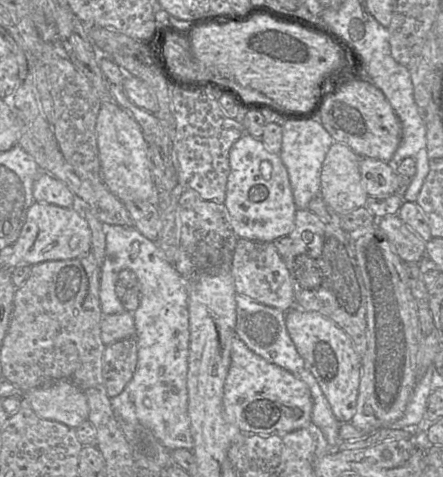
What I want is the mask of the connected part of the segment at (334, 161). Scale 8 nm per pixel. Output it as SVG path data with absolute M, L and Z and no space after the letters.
M334 142L331 147L329 148L326 157L324 159L323 165L322 165L322 170L321 170L321 190L320 190L320 195L324 199L324 201L339 215L344 215L352 210L355 210L360 207L364 207L366 204L366 201L369 197L367 194L366 190L364 189L362 185L362 180L361 180L361 175L360 175L360 158L366 158L366 157L359 157L356 153L354 153L349 147L342 143Z

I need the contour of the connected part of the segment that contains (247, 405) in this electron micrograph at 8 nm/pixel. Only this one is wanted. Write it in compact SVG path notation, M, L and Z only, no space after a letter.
M239 338L233 339L223 396L223 409L228 422L244 434L288 433L312 422L312 408L311 392L305 382L254 353Z

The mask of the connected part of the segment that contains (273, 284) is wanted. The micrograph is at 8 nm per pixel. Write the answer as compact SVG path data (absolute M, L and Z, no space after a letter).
M238 238L231 261L231 274L238 295L249 296L283 312L297 307L290 272L273 243Z

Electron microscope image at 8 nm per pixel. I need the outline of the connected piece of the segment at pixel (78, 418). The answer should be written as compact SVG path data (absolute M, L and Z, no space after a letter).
M68 379L26 390L23 397L39 417L71 428L78 427L89 416L85 394Z

